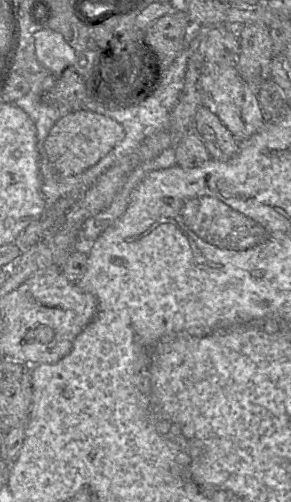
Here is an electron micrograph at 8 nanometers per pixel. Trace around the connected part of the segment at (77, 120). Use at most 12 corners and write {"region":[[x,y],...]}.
{"region":[[92,110],[60,118],[45,139],[60,175],[97,164],[125,137]]}

